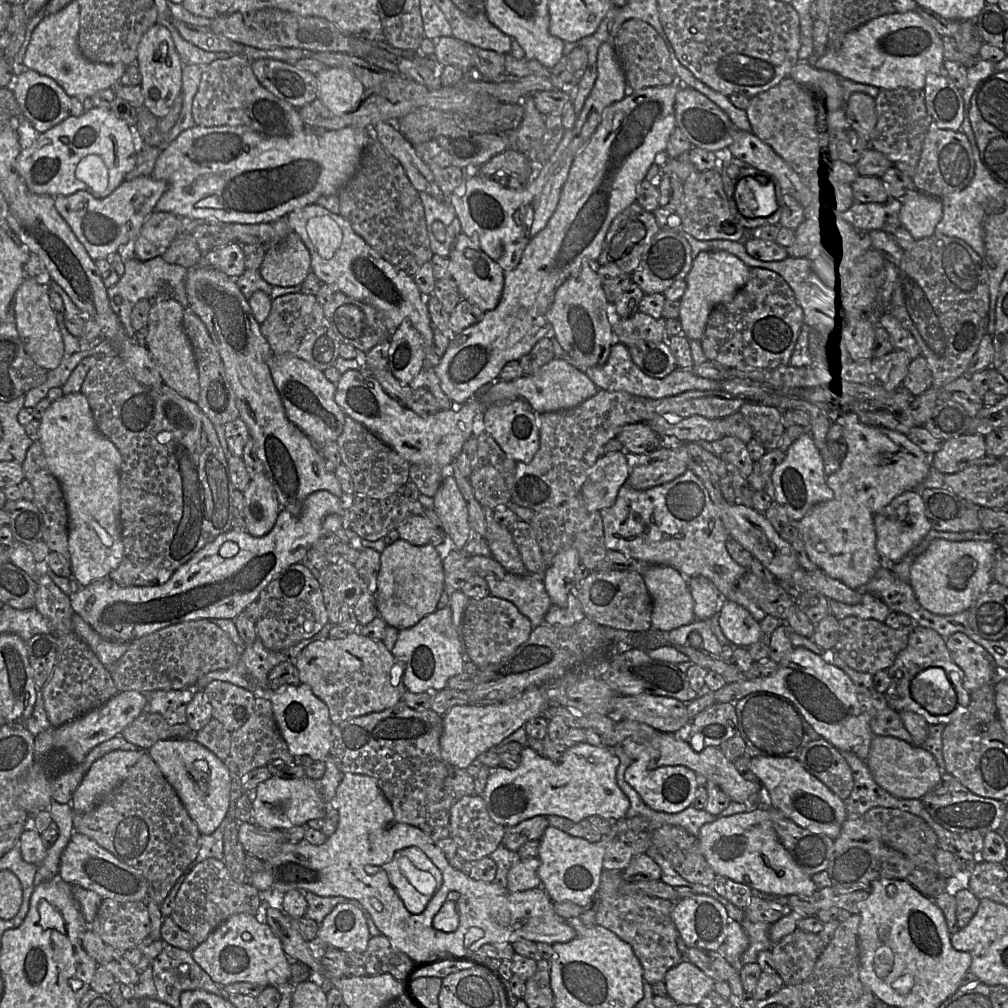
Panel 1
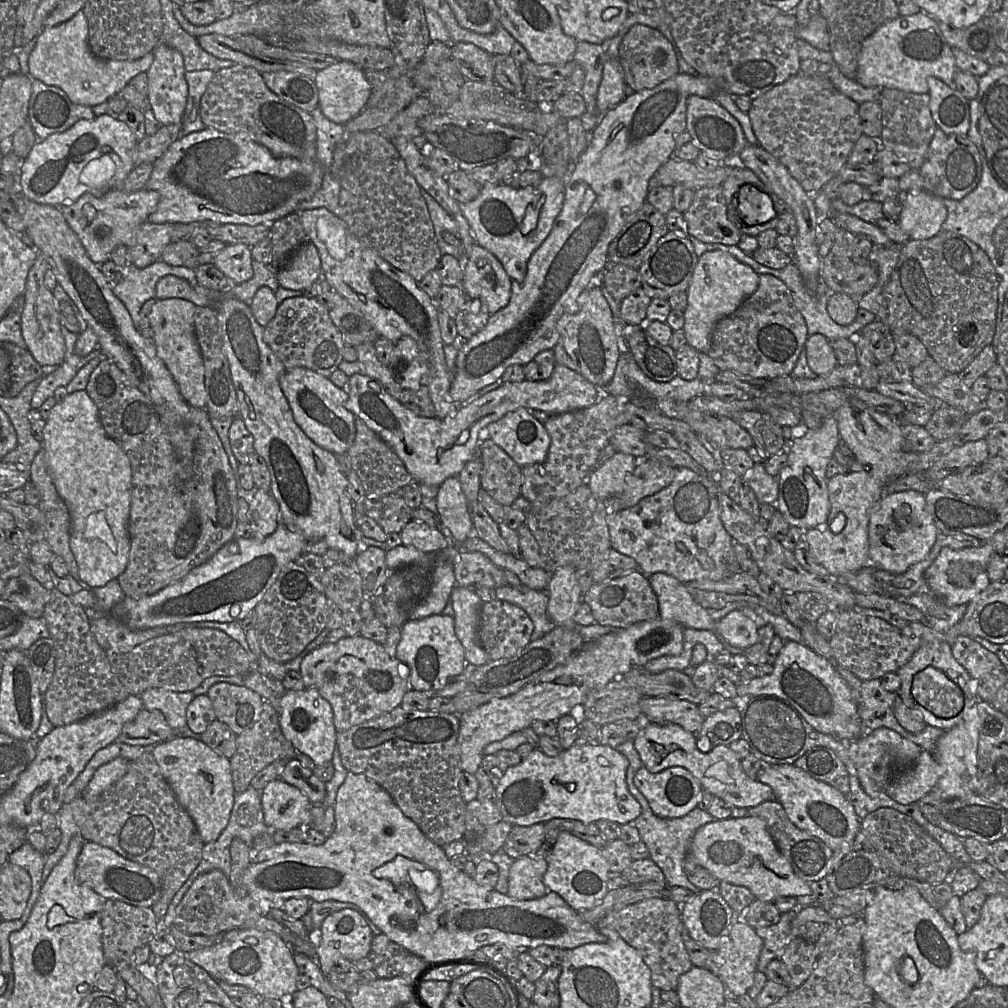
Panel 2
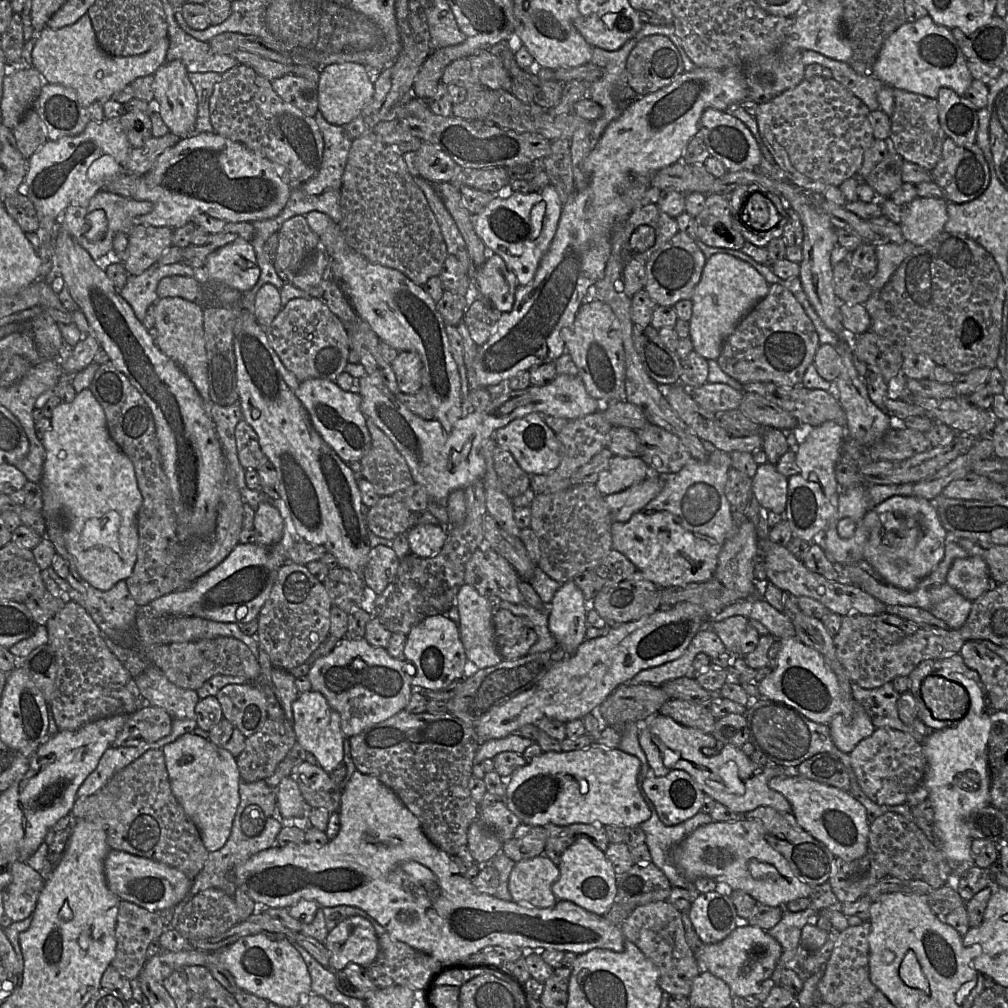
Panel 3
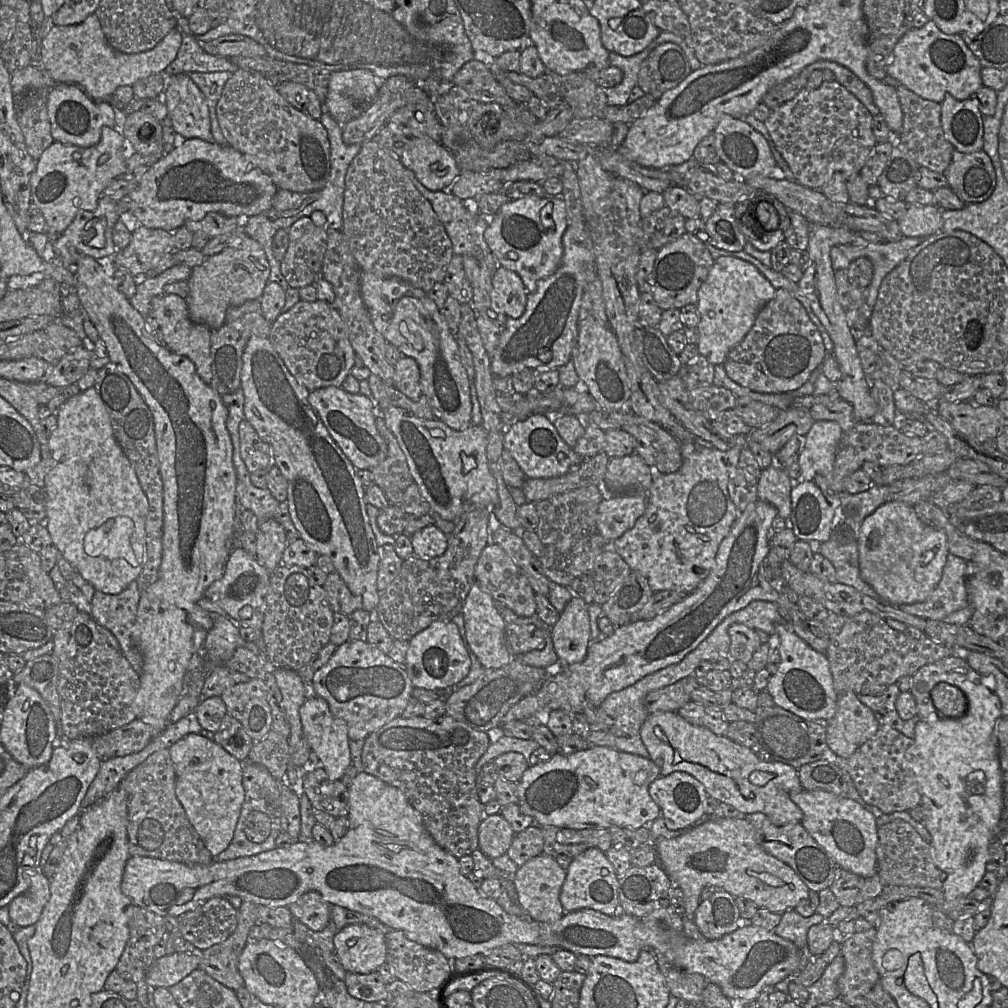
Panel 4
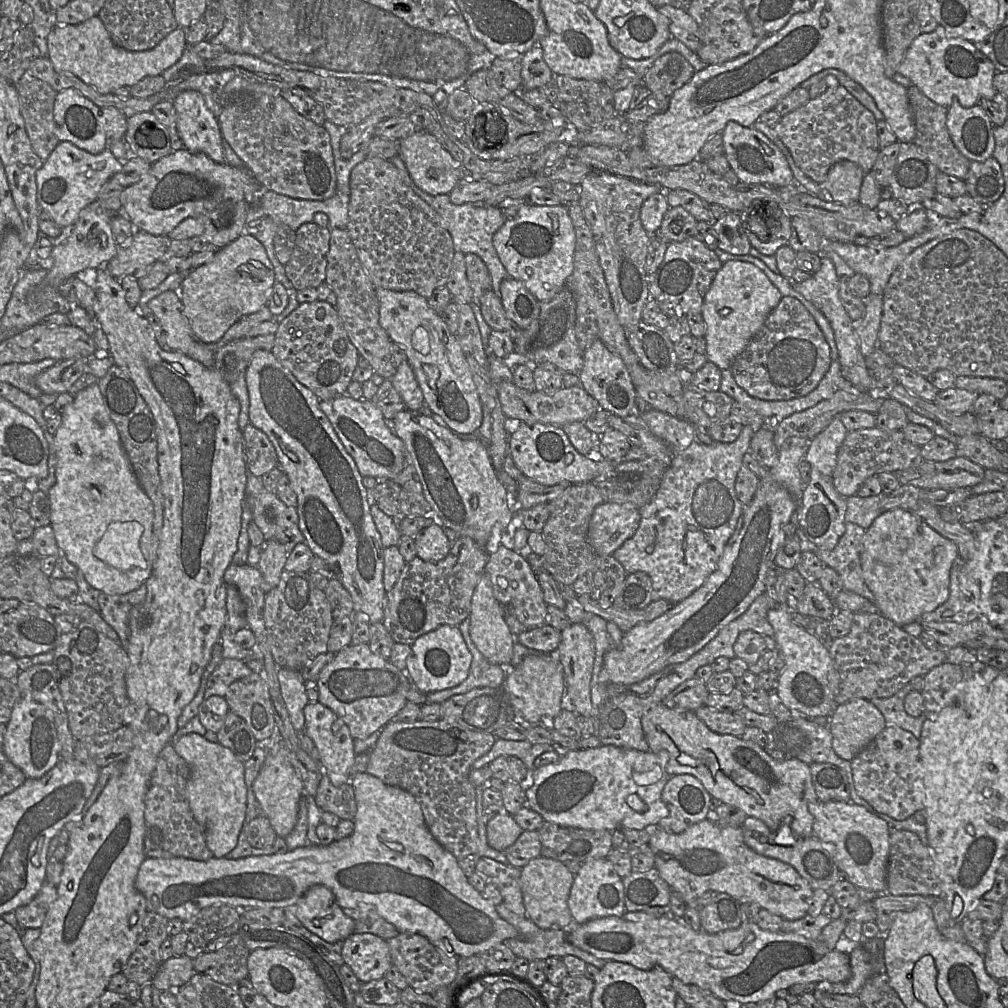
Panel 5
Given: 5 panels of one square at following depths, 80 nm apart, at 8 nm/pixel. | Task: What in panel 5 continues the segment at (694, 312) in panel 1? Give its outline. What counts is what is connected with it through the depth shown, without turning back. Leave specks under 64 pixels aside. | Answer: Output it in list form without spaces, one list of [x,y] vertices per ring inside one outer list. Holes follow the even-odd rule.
[[[731,260],[723,263],[704,296],[701,315],[705,322],[708,361],[721,370],[730,369],[732,361],[761,329],[783,295],[764,272],[752,263]]]

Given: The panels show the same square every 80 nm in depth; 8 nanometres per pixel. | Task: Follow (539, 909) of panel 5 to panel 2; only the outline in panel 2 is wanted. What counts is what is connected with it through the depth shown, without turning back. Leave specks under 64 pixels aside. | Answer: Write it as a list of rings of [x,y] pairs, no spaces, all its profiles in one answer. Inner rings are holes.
[[[532,854],[514,860],[508,876],[507,895],[516,900],[533,900],[550,891],[543,883],[547,861]]]

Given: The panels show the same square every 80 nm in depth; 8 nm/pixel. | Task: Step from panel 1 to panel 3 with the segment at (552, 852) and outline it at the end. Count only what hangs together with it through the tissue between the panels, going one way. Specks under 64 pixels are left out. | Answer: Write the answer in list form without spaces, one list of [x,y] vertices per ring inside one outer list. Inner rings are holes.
[[[579,837],[560,854],[559,878],[552,885],[557,901],[569,901],[584,910],[605,916],[615,902],[617,874],[604,852],[587,838]]]

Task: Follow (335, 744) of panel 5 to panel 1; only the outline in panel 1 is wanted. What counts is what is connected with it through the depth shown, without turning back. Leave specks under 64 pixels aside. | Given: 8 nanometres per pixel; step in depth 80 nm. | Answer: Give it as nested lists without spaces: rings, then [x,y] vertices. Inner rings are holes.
[[[308,684],[298,686],[286,685],[277,690],[269,689],[257,693],[258,696],[269,699],[277,726],[285,739],[289,751],[295,756],[308,755],[314,761],[325,761],[330,756],[333,744],[332,721],[328,706],[319,699]]]

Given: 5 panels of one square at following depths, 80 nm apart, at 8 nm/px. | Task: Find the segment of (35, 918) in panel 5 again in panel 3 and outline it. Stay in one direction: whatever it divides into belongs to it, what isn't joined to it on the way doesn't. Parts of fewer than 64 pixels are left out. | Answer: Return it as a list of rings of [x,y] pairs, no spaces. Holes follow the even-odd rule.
[[[15,861],[10,868],[12,881],[3,893],[5,914],[13,922],[30,917],[45,885],[45,879],[26,862]]]

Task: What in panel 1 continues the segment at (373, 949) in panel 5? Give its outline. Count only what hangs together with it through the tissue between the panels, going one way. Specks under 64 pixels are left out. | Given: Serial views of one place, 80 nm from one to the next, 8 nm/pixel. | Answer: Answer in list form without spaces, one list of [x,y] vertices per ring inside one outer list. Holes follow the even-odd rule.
[[[338,904],[319,924],[318,940],[326,947],[363,954],[370,938],[363,913],[352,904]]]

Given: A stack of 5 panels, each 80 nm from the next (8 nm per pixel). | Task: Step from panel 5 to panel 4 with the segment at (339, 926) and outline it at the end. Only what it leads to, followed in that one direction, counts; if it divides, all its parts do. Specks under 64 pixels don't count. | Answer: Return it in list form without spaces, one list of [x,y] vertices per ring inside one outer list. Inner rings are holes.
[[[319,892],[304,894],[289,909],[294,919],[298,919],[313,931],[324,930],[330,921],[331,906]]]

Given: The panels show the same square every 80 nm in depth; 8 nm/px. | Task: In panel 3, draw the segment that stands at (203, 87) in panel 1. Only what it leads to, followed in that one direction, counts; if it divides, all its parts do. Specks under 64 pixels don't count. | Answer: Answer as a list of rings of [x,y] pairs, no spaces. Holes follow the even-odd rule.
[[[240,64],[221,75],[209,100],[209,113],[215,133],[270,160],[292,186],[299,186],[318,173],[324,142],[314,117],[281,99],[271,82],[251,67]]]

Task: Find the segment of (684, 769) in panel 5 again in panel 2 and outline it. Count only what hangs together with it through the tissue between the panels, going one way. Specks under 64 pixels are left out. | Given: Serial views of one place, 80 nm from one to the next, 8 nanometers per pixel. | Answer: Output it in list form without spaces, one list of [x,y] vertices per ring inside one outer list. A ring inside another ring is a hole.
[[[644,722],[643,728],[634,739],[634,745],[642,764],[651,773],[661,772],[669,767],[680,766],[690,771],[702,788],[717,796],[732,807],[755,807],[762,802],[775,800],[773,790],[767,784],[750,779],[741,766],[741,759],[727,745],[717,745],[711,751],[702,753],[697,748],[697,733],[684,730],[676,724]]]

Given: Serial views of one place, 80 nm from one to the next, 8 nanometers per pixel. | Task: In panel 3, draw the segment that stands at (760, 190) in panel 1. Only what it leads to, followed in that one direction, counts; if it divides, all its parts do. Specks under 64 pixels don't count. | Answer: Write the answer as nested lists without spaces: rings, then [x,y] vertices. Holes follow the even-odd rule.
[[[759,192],[751,193],[738,213],[744,223],[761,231],[770,230],[779,221],[774,204]]]

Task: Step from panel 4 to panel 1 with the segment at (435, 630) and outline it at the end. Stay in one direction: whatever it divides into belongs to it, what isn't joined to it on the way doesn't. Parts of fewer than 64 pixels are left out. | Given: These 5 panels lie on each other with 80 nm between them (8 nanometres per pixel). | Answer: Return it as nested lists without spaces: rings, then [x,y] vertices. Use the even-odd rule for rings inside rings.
[[[450,606],[437,609],[422,618],[416,625],[400,629],[391,651],[396,660],[403,663],[403,683],[413,693],[440,691],[447,687],[450,678],[464,669],[465,650],[462,638],[454,626]]]

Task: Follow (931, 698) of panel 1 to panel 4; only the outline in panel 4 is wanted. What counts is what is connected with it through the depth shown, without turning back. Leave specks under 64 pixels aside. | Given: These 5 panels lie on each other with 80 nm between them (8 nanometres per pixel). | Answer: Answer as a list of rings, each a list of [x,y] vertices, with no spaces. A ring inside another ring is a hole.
[[[940,682],[931,690],[931,698],[937,711],[944,717],[960,718],[967,713],[968,699],[957,686]]]

